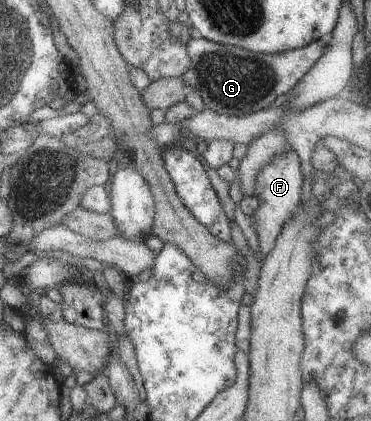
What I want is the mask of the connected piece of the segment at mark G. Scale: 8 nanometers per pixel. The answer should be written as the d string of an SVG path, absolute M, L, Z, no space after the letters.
M194 35L186 44L190 64L181 78L188 90L197 89L206 109L233 117L249 115L270 108L279 96L297 85L309 68L319 61L325 47L325 40L320 39L285 53L258 54Z

